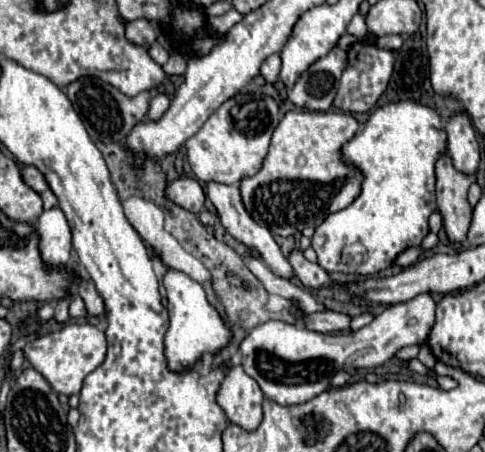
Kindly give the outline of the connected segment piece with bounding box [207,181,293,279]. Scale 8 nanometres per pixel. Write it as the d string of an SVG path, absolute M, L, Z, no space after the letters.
M209 181L209 183L207 183L207 197L209 197L209 201L215 205L217 215L219 215L219 219L221 219L223 227L225 227L237 241L241 241L241 243L245 243L247 247L255 249L255 251L263 257L263 261L271 267L271 271L273 271L275 275L285 277L285 279L289 279L289 277L293 275L293 269L291 269L289 261L283 257L283 253L281 253L279 245L275 243L275 239L271 237L269 229L259 227L259 225L249 217L249 213L245 211L243 201L241 201L241 191L239 191L239 187L235 187L235 185L225 185L225 183L217 183L217 181Z

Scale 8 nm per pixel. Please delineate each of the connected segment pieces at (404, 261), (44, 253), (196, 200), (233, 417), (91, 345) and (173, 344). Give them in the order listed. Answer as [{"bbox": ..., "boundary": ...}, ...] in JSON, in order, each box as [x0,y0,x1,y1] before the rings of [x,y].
[{"bbox":[395,247,423,267],"boundary":[[[409,247],[405,253],[401,253],[401,257],[397,257],[397,261],[395,261],[395,263],[397,263],[399,267],[409,267],[409,265],[413,265],[413,263],[421,257],[421,253],[423,253],[421,249]]]},{"bbox":[37,207,71,265],"boundary":[[[59,207],[43,211],[37,221],[37,231],[41,235],[41,257],[47,265],[65,265],[69,263],[71,231],[65,215]]]},{"bbox":[165,177,205,215],"boundary":[[[179,177],[177,181],[167,183],[165,193],[175,205],[179,205],[195,215],[199,215],[203,205],[205,205],[205,193],[203,193],[201,185],[189,177]]]},{"bbox":[217,365,263,431],"boundary":[[[233,365],[219,391],[217,403],[225,411],[229,423],[243,427],[245,431],[255,431],[261,423],[261,403],[263,391],[259,389],[257,381],[249,377],[241,365]]]},{"bbox":[23,323,107,397],"boundary":[[[73,323],[29,341],[23,347],[23,353],[25,359],[51,383],[57,393],[71,397],[81,393],[83,379],[105,361],[107,339],[105,333],[91,323]]]},{"bbox":[165,269,233,373],"boundary":[[[169,269],[165,273],[165,289],[167,289],[167,311],[169,311],[169,329],[165,335],[165,357],[167,365],[173,373],[185,373],[201,363],[205,353],[219,353],[233,339],[233,331],[225,325],[219,311],[207,301],[203,287],[189,279],[185,273]]]}]

